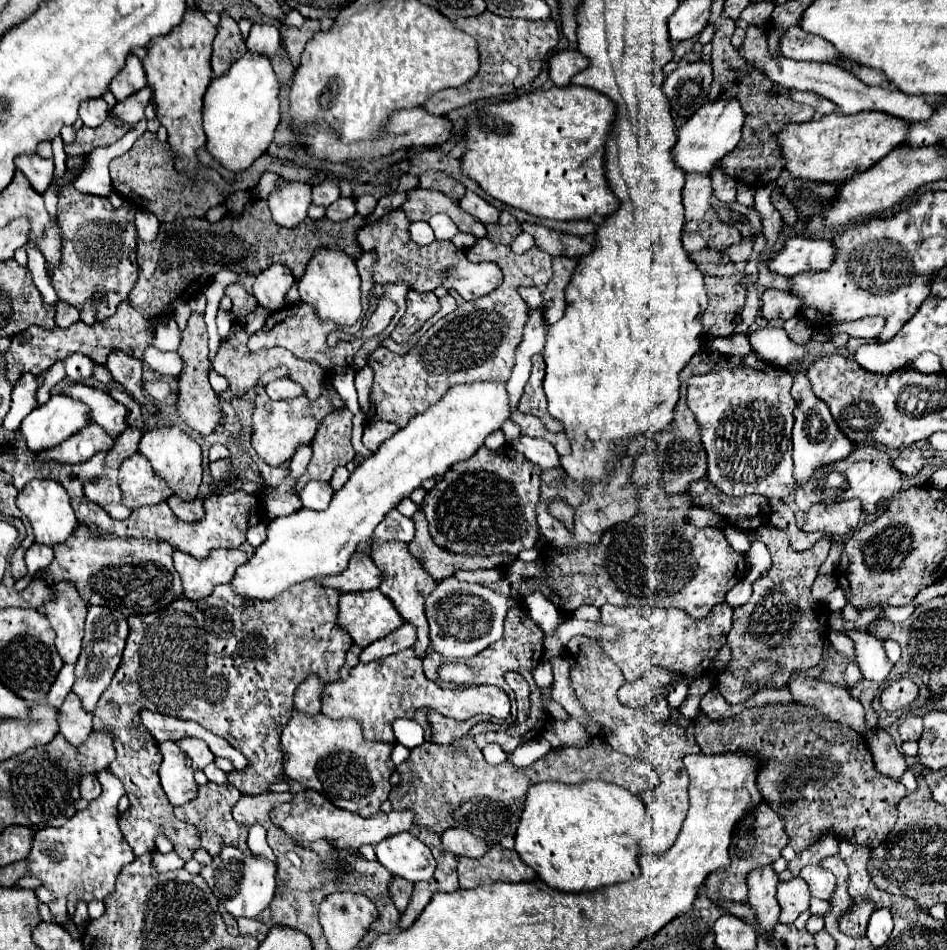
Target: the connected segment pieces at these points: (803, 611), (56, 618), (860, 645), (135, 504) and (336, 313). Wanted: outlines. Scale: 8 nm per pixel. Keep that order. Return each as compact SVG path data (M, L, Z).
M759 527L753 533L753 537L761 539L767 545L773 563L769 571L765 571L753 583L751 599L733 611L733 629L727 635L727 645L733 651L729 663L729 671L733 673L733 677L723 677L721 673L717 679L719 681L717 689L729 703L735 705L747 701L753 695L751 693L753 689L749 685L743 685L743 677L741 677L753 661L757 659L777 661L776 672L765 687L782 688L787 685L793 671L815 667L821 661L823 643L827 637L829 611L811 597L811 585L819 575L819 567L823 565L829 553L831 539L823 537L811 549L795 551L791 549L787 533L783 533L783 529Z
M47 577L47 585L53 593L53 599L45 601L39 611L49 619L51 627L57 633L55 645L63 661L75 663L81 653L87 603L81 599L71 581L53 581Z
M845 631L845 635L854 641L855 660L863 677L869 681L877 681L877 683L885 681L893 665L887 661L887 655L883 651L883 641L863 631L853 631L853 633Z
M135 453L119 467L119 487L123 493L123 505L139 509L143 505L155 505L173 495L163 477L155 473L147 457Z
M315 253L311 265L307 265L305 275L297 281L301 301L311 305L319 319L333 321L341 327L351 327L361 317L361 277L357 273L355 261L345 253Z

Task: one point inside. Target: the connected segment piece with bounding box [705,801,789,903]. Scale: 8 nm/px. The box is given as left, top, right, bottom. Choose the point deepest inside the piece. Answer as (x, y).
(758, 839)

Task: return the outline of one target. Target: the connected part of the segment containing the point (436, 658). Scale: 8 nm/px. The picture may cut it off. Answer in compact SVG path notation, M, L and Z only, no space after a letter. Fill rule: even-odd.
M431 651L429 655L425 655L425 657L423 657L423 669L425 669L425 675L428 679L431 679L433 683L437 683L439 687L452 688L455 684L445 683L445 681L441 681L441 679L439 679L439 675L437 675L437 667L439 667L441 663L445 663L445 661L443 661L443 657L441 657L439 653Z

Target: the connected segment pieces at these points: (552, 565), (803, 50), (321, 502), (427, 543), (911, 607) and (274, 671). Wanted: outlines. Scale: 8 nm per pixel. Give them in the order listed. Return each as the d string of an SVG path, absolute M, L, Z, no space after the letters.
M655 479L641 489L641 509L627 521L619 523L591 547L571 547L571 549L545 549L535 563L525 563L517 559L505 569L505 577L511 587L511 599L523 603L525 597L533 591L541 591L545 597L551 597L551 603L563 613L573 615L581 605L601 607L605 603L617 607L631 605L651 605L651 607L679 607L691 617L705 617L713 605L725 601L725 593L745 579L747 561L741 553L733 551L721 527L703 527L697 529L689 523L689 511L693 509L693 499L689 493L671 495L661 487L661 481Z
M799 25L789 27L779 37L779 51L785 57L793 57L797 61L827 61L841 65L843 61L835 61L835 49L831 49L829 41L823 41L817 35L803 31Z
M309 481L301 493L299 493L303 507L307 509L315 509L315 511L323 511L329 507L329 501L333 497L333 489L329 487L327 481Z
M421 511L413 515L415 523L415 539L409 543L411 553L421 561L421 565L431 573L433 579L445 579L451 577L459 569L467 571L479 571L479 569L495 569L516 560L515 556L502 555L457 555L447 553L445 549L439 549L429 535L427 519Z
M911 602L903 607L884 607L884 616L893 623L903 622L915 610L915 603Z
M315 579L295 585L295 589L289 589L287 593L283 593L283 597L277 597L275 601L243 601L235 597L231 585L217 585L211 597L203 597L199 601L179 597L163 611L129 617L131 635L127 639L123 661L115 671L111 685L101 695L93 715L94 730L105 729L113 735L117 757L107 769L117 779L121 779L125 795L129 797L131 805L119 817L119 825L123 837L129 841L129 847L137 857L143 853L151 853L155 849L155 839L163 835L173 841L175 851L185 862L193 858L201 865L207 865L207 861L211 861L211 855L201 847L197 829L189 823L179 821L173 815L173 805L167 801L157 775L161 753L157 741L143 727L139 711L147 707L179 719L191 719L227 739L249 761L247 769L229 773L229 783L245 795L267 793L273 783L285 779L279 735L283 725L293 715L295 689L301 681L307 679L309 673L319 673L327 681L339 679L339 669L345 663L345 653L353 645L349 633L337 623L339 597L341 593L337 589L323 589Z

